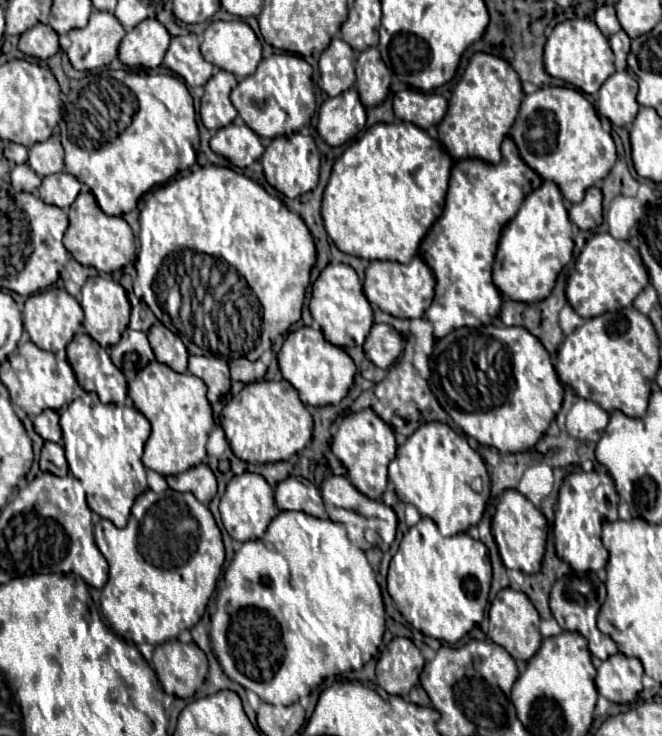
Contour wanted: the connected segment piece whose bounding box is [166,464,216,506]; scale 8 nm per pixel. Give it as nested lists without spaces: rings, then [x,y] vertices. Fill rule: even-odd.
[[[198,464],[182,474],[168,476],[168,486],[176,492],[192,492],[204,506],[216,496],[216,476],[208,464]]]

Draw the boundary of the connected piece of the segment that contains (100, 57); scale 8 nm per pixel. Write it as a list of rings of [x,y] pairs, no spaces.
[[[94,10],[84,28],[68,32],[70,48],[66,50],[70,64],[76,70],[92,70],[110,64],[118,56],[124,28],[110,12]]]

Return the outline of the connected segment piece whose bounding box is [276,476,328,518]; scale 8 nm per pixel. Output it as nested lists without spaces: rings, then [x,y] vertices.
[[[288,476],[286,480],[278,483],[276,488],[276,506],[280,510],[300,510],[316,518],[328,518],[326,510],[310,500],[308,488],[298,482],[294,476]]]

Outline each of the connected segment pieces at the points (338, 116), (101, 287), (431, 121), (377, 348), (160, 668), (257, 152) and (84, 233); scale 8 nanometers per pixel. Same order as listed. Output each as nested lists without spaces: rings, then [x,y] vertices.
[[[354,88],[328,98],[318,110],[318,133],[326,144],[342,146],[365,128],[367,112]]]
[[[100,276],[86,280],[82,288],[82,308],[84,308],[84,328],[86,332],[104,348],[114,346],[130,318],[130,302],[126,290]]]
[[[404,90],[394,96],[394,114],[404,122],[412,122],[420,128],[436,126],[448,110],[444,96],[422,90]]]
[[[374,324],[364,342],[366,356],[378,368],[390,368],[394,360],[402,354],[402,350],[404,350],[404,342],[400,332],[388,324]]]
[[[170,640],[154,648],[154,670],[166,694],[190,698],[208,674],[206,654],[194,644]]]
[[[230,124],[230,126],[220,128],[212,136],[210,148],[216,154],[228,158],[238,168],[250,166],[264,152],[264,146],[262,146],[258,134],[248,130],[246,124]]]
[[[82,190],[70,206],[70,226],[64,234],[64,246],[82,266],[92,266],[98,272],[116,272],[130,264],[136,254],[136,240],[126,220],[104,214],[90,190]]]

